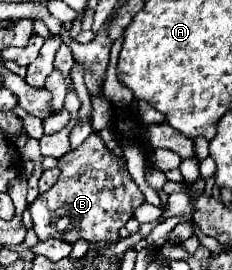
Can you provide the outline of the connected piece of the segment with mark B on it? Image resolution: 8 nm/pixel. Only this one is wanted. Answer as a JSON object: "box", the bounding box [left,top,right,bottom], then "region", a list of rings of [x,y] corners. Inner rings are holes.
{"box":[28,134,144,244],"region":[[[90,134],[76,150],[58,160],[58,182],[28,206],[34,232],[40,240],[60,238],[74,244],[78,238],[88,242],[116,242],[118,230],[144,204],[144,194],[126,172],[124,164],[104,146],[98,134]],[[88,150],[88,152],[82,152]]]}

